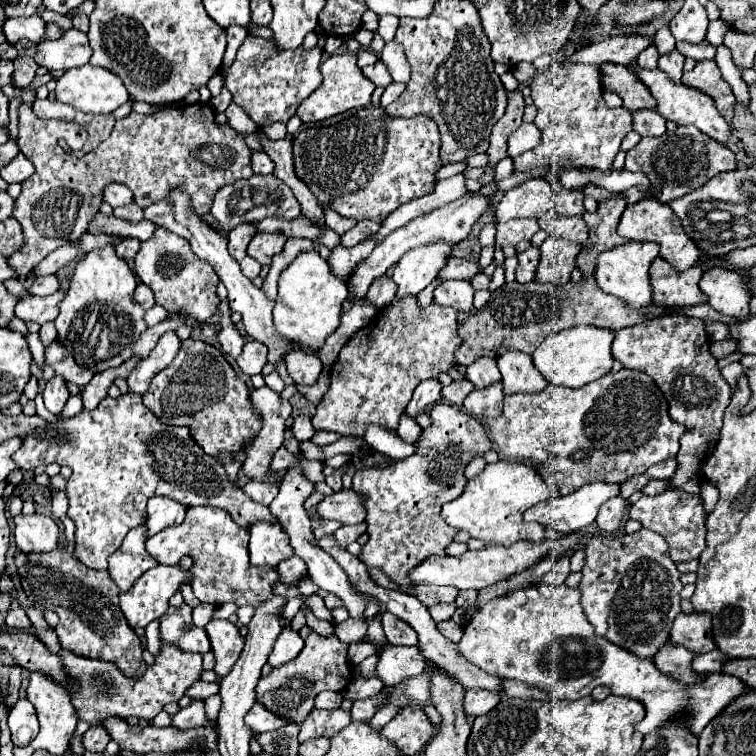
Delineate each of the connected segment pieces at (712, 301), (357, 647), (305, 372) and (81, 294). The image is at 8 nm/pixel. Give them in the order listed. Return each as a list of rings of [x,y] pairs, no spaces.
[[[711,269],[703,273],[699,281],[701,291],[709,297],[709,305],[727,317],[745,317],[749,313],[749,299],[747,289],[741,283],[741,273],[731,269]]]
[[[365,639],[349,645],[349,661],[351,663],[361,663],[365,657],[369,657],[373,653],[375,653],[375,645],[373,643],[367,643]]]
[[[299,349],[291,351],[287,357],[287,373],[297,385],[315,385],[319,373],[321,373],[321,361],[315,355],[307,355]]]
[[[113,247],[95,249],[95,251],[87,253],[85,259],[79,261],[79,265],[77,265],[77,269],[73,273],[67,297],[59,305],[59,317],[55,319],[55,327],[57,327],[61,343],[71,351],[71,355],[75,357],[75,361],[81,367],[99,373],[103,369],[117,367],[125,359],[131,357],[131,351],[133,351],[139,335],[147,329],[147,323],[143,319],[145,309],[133,299],[135,287],[137,287],[137,283],[133,279],[131,269],[127,267],[127,263],[123,259],[119,259],[115,255]]]

